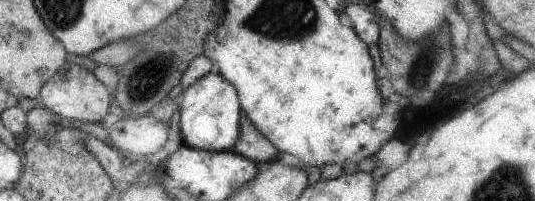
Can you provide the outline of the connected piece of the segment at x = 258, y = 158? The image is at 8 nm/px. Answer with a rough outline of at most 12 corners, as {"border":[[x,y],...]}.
{"border":[[242,112],[232,152],[254,163],[277,160],[279,151]]}

